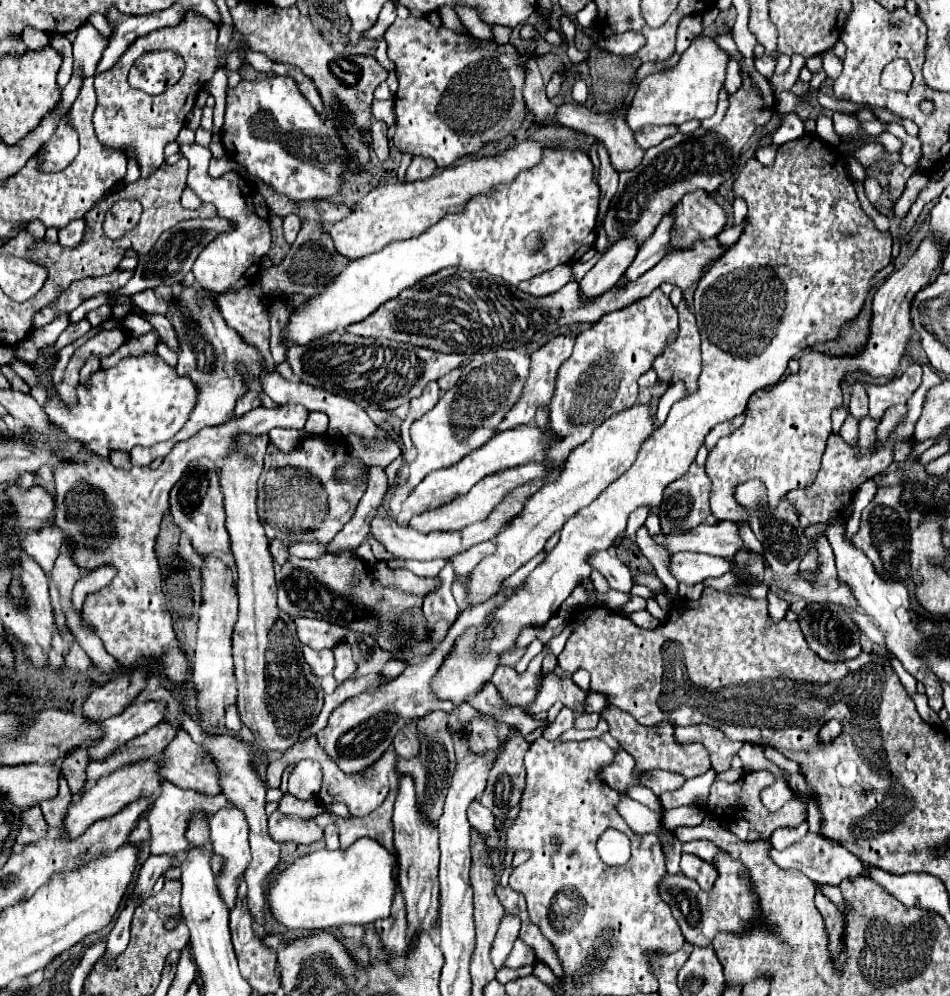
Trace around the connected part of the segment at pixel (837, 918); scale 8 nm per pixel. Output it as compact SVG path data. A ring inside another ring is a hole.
M820 892L815 894L815 905L822 916L826 918L826 928L830 934L830 952L832 952L832 960L836 966L842 966L844 962L844 946L842 946L842 934L844 934L844 918L840 914L840 910L836 908L836 904L832 904L828 898L824 898Z

